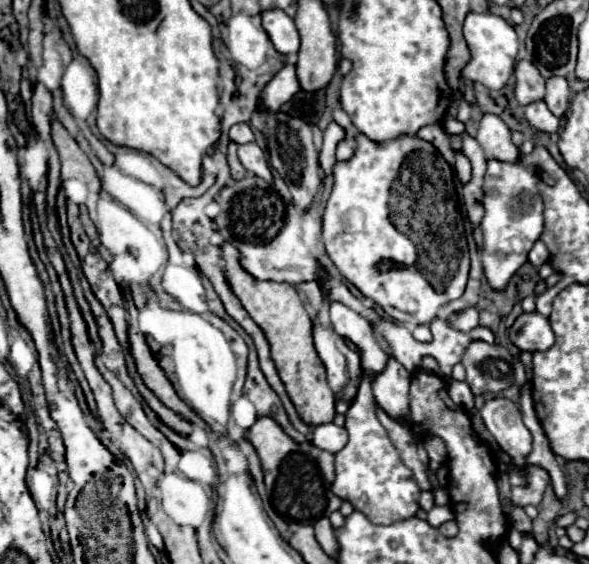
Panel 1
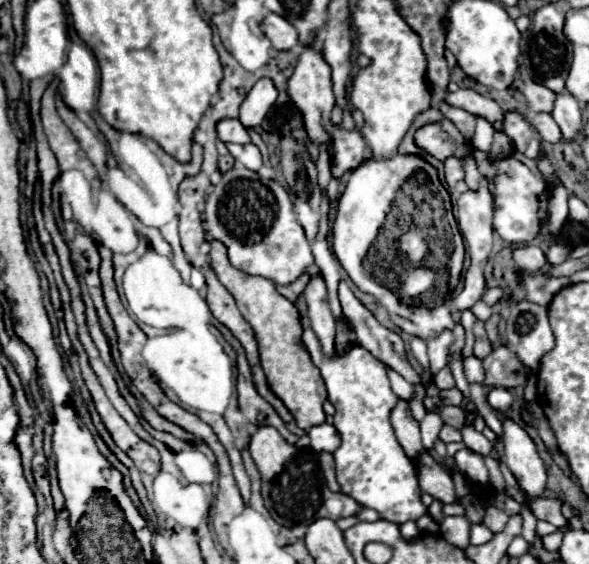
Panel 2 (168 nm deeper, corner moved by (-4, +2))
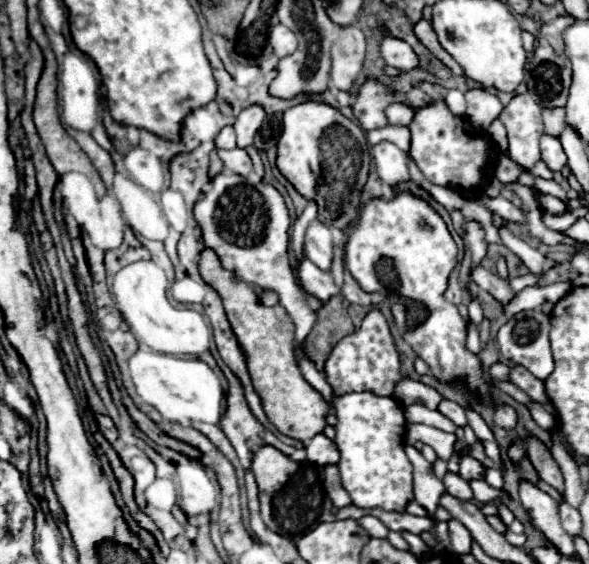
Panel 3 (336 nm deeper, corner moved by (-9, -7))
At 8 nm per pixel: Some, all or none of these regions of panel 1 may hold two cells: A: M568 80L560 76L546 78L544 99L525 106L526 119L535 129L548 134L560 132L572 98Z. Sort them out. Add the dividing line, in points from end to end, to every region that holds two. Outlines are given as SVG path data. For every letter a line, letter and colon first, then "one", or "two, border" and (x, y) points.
A: two, border (543, 100), (547, 107), (562, 119)

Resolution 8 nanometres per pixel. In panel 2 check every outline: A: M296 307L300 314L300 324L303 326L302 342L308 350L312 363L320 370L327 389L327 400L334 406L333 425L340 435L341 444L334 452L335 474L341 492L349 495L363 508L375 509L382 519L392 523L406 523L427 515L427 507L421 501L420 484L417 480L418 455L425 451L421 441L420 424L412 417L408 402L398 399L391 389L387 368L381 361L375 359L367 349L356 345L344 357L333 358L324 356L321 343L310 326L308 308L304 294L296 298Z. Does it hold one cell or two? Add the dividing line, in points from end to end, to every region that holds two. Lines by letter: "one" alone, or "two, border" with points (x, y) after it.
A: two, border (398, 399), (390, 412), (390, 424), (403, 452), (415, 463)

